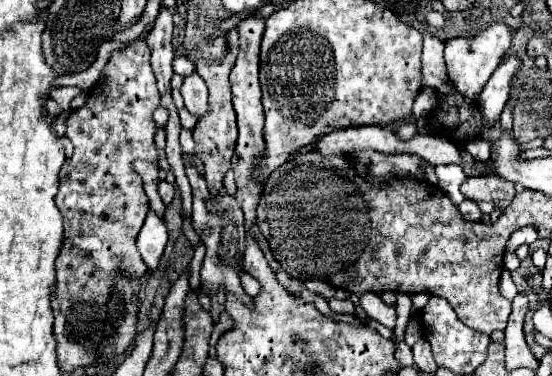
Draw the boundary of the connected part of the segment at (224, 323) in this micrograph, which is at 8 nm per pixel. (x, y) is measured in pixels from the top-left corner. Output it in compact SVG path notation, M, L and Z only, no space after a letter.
M223 313L223 315L221 315L221 319L219 319L219 323L215 325L215 329L213 329L209 340L208 355L210 358L216 359L217 341L219 340L219 337L221 337L225 331L229 331L229 329L231 329L231 319L229 319L229 315L227 315L227 313Z

